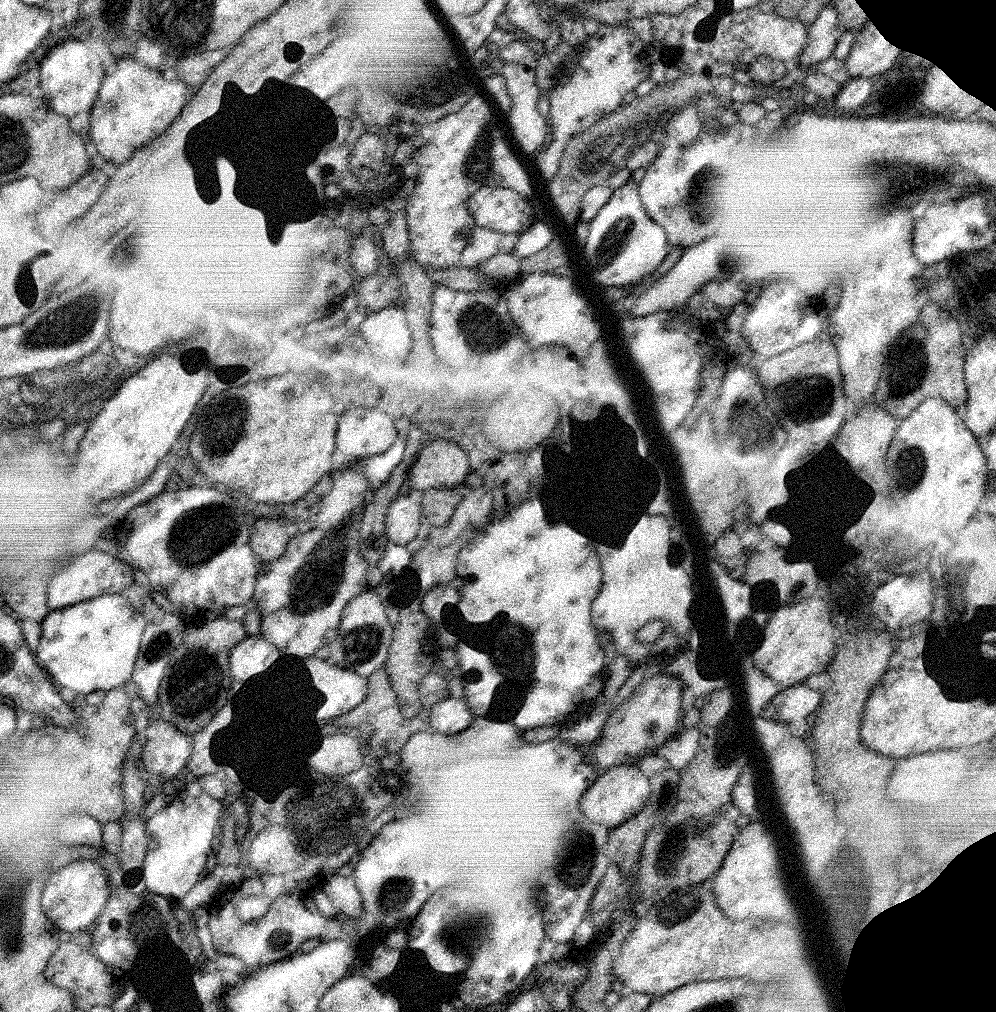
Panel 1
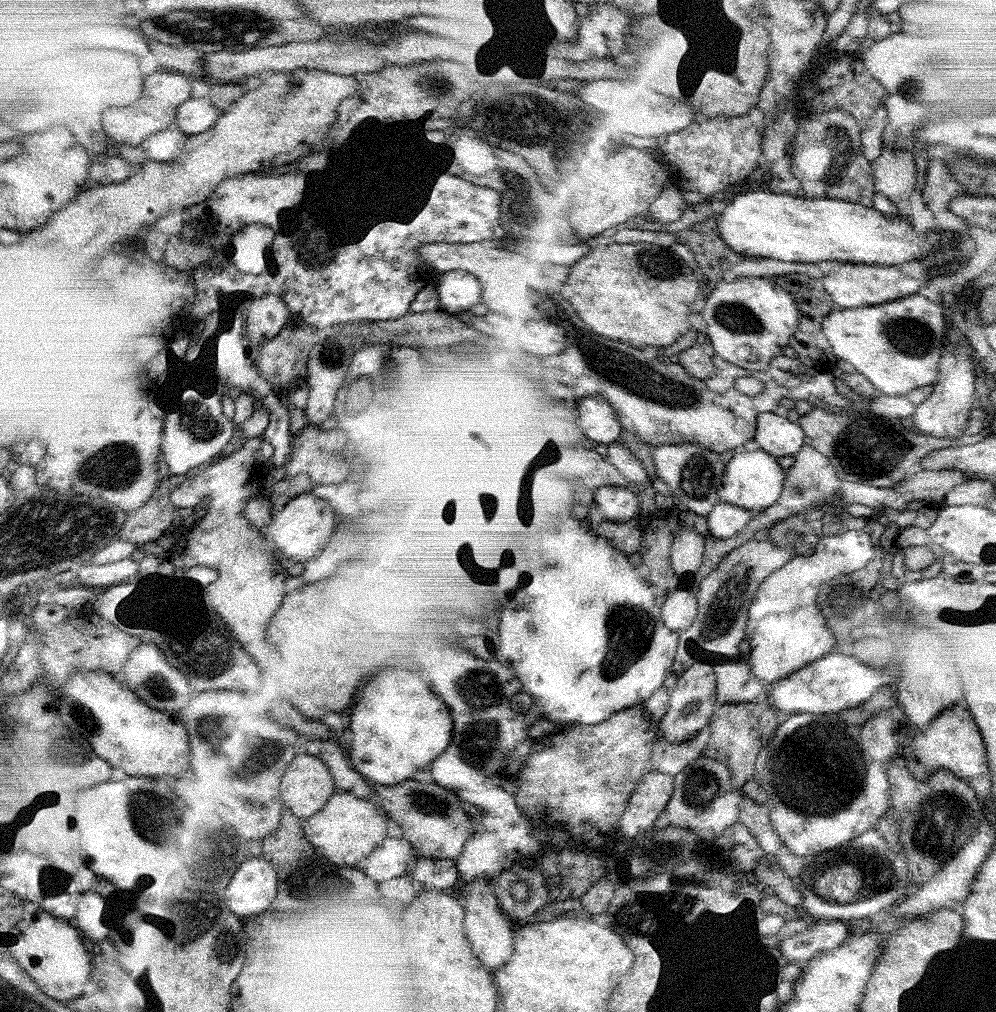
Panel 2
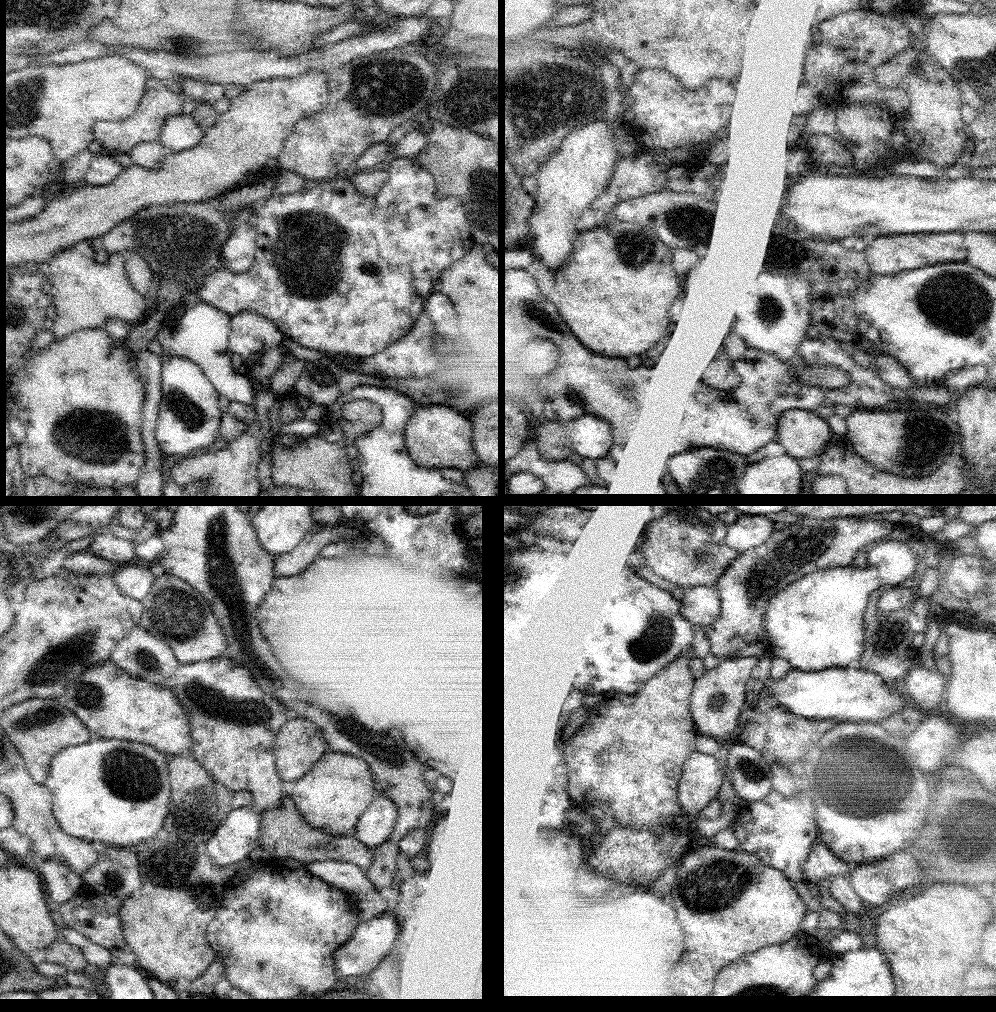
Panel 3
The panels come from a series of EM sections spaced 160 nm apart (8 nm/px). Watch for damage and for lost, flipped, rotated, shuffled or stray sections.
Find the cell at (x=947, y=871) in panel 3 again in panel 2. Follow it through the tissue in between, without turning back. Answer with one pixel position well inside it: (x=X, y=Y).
(x=922, y=824)

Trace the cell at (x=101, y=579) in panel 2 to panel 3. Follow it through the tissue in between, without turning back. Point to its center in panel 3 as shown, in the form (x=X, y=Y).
(x=117, y=551)

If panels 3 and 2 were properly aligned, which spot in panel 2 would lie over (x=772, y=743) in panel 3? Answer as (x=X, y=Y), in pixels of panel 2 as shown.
(x=732, y=752)

